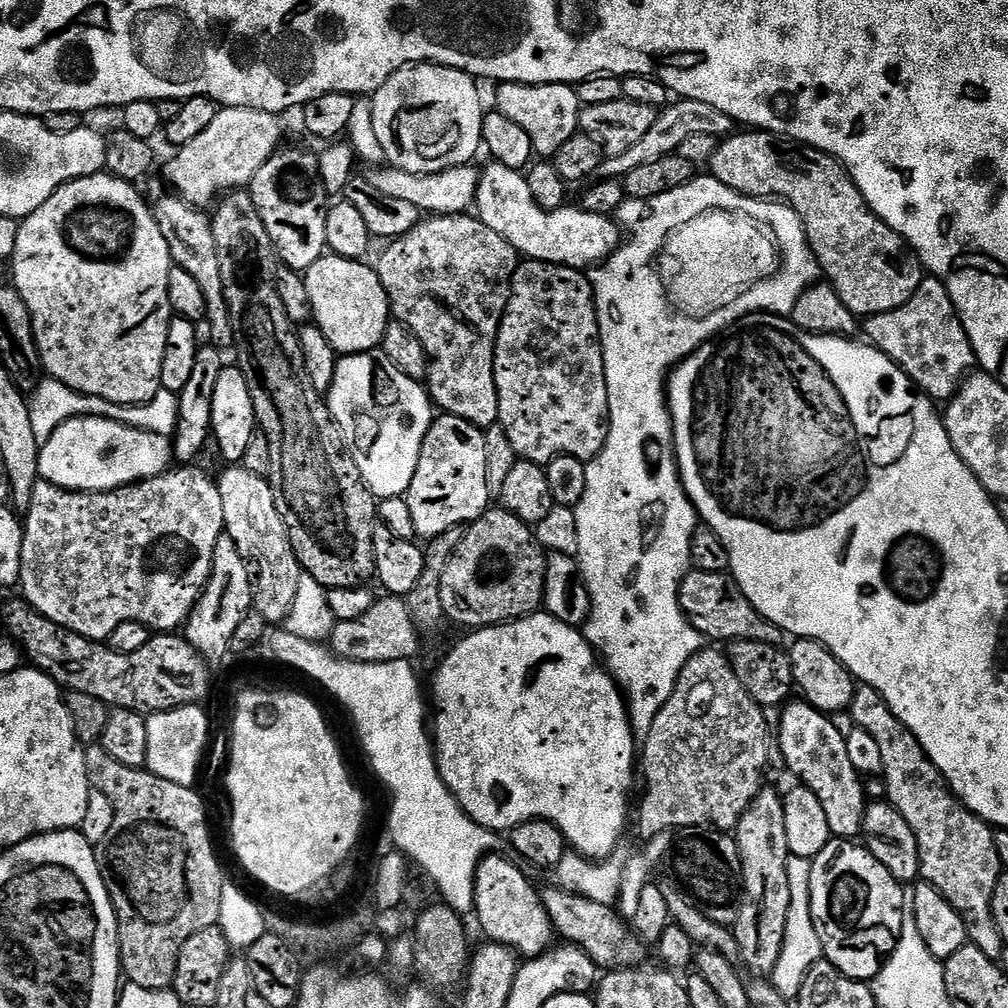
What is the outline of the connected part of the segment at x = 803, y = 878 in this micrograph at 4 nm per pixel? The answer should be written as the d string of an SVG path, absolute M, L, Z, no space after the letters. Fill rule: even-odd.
M789 855L786 866L786 878L790 878L790 914L786 914L786 930L782 942L782 954L778 954L778 962L771 974L771 982L786 998L792 1002L799 997L802 982L806 982L806 974L822 959L822 938L818 938L818 930L814 926L814 918L810 910L810 870L811 860L801 856Z

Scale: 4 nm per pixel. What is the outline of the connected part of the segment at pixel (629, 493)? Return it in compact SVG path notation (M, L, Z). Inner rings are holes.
M710 174L697 175L690 183L678 186L678 190L658 194L658 198L625 199L624 205L614 216L621 229L627 233L626 239L603 264L593 267L590 272L606 366L608 437L600 453L587 461L586 494L582 494L582 502L578 502L575 509L580 551L578 563L592 603L582 631L592 651L623 692L633 733L643 738L647 736L658 710L662 710L670 698L682 674L682 666L686 666L693 654L706 644L700 632L690 626L680 605L680 583L690 571L690 538L698 527L698 517L691 498L684 493L680 468L676 465L672 413L668 410L666 395L670 370L742 317L753 312L779 313L781 310L792 309L800 295L817 283L821 270L816 263L816 255L808 244L804 224L793 208L775 199L758 200L755 196L738 194L730 190L730 186L722 186L722 182ZM704 208L740 208L740 212L750 212L765 220L765 223L772 224L776 235L780 237L780 244L784 245L784 275L776 277L771 283L761 284L742 301L732 304L732 307L723 312L717 312L709 320L700 320L700 324L668 320L668 308L664 308L664 292L660 292L660 284L656 284L656 276L652 276L652 268L648 268L648 264L652 264L652 252L656 252L656 244L664 240L664 232L668 232L668 228L676 228L676 224L684 224L685 220L692 220L696 212L704 212Z

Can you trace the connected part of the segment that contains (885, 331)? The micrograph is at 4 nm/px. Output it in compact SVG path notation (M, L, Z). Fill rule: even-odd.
M926 278L898 310L867 317L862 324L867 343L886 354L908 375L909 381L933 402L947 402L961 382L977 367L970 338L954 302L941 280Z

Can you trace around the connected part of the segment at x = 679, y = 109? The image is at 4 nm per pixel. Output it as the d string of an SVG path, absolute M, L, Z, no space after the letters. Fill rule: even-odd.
M677 99L669 103L657 115L654 126L650 126L646 138L641 138L626 154L609 156L601 164L599 175L604 178L623 178L630 174L630 170L638 170L638 166L646 166L646 162L659 162L660 159L673 155L686 138L691 138L693 134L710 134L717 138L727 138L737 131L737 121L730 119L722 110L714 110L714 106L706 106L706 102L694 102L693 100Z

